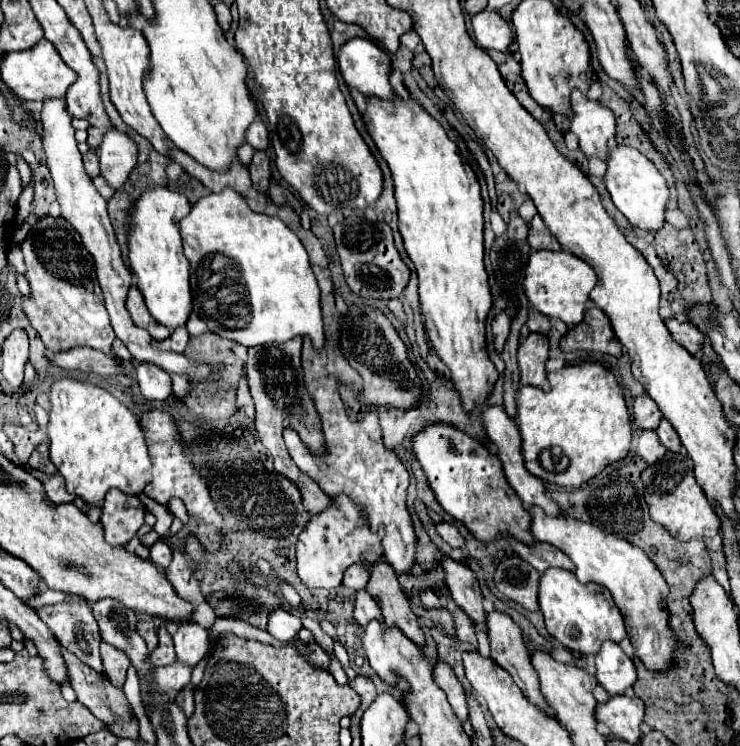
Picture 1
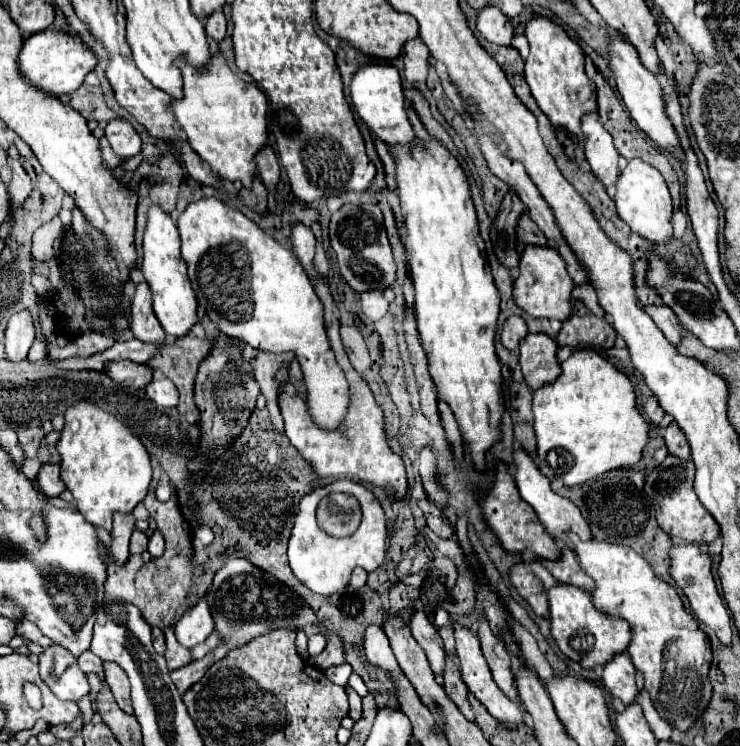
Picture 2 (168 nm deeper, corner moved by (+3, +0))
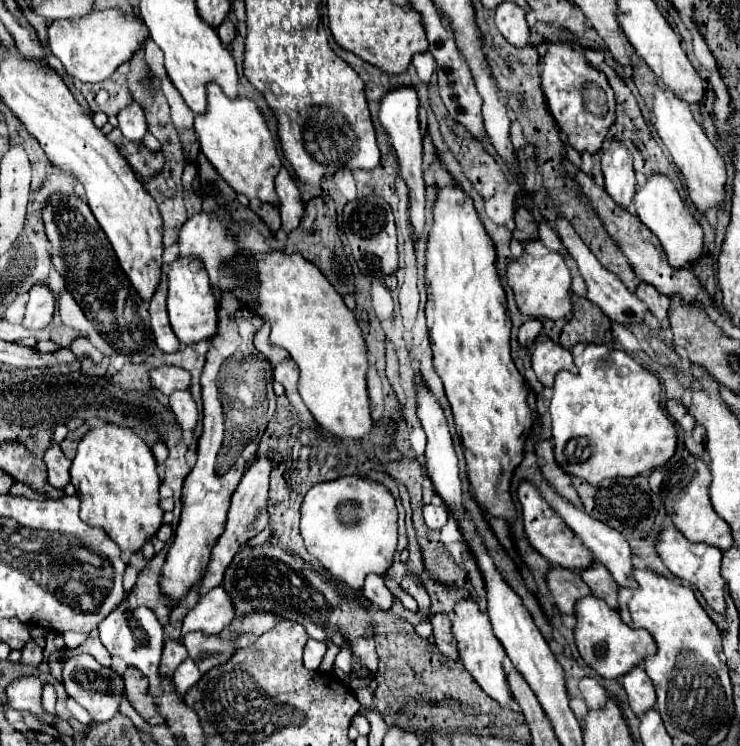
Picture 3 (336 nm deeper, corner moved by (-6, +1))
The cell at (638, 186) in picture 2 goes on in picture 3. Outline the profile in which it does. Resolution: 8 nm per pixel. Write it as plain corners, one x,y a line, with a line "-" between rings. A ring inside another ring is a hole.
653,175
645,183
645,187
641,187
635,193
633,203
637,207
637,217
661,241
671,267
689,269
701,259
701,255
703,255
703,229
693,219
693,215
689,213
689,209
683,203
679,191
665,175

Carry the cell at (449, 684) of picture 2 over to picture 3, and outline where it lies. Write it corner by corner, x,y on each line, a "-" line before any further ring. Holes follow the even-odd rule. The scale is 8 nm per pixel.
435,613
431,617
431,625
433,625
433,637
435,637
435,645
451,659
457,659
457,645
451,633
451,619
445,613

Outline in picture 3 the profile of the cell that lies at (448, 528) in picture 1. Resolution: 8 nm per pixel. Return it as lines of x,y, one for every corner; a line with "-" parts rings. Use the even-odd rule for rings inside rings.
425,505
423,507
423,517
429,529
441,529
447,523
447,509
437,507
437,505

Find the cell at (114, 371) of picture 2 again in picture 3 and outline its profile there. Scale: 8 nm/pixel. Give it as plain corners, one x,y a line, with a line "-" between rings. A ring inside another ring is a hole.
157,367
149,373
153,387
157,387
163,395
171,395
175,391
187,391
191,385
191,373
181,367

